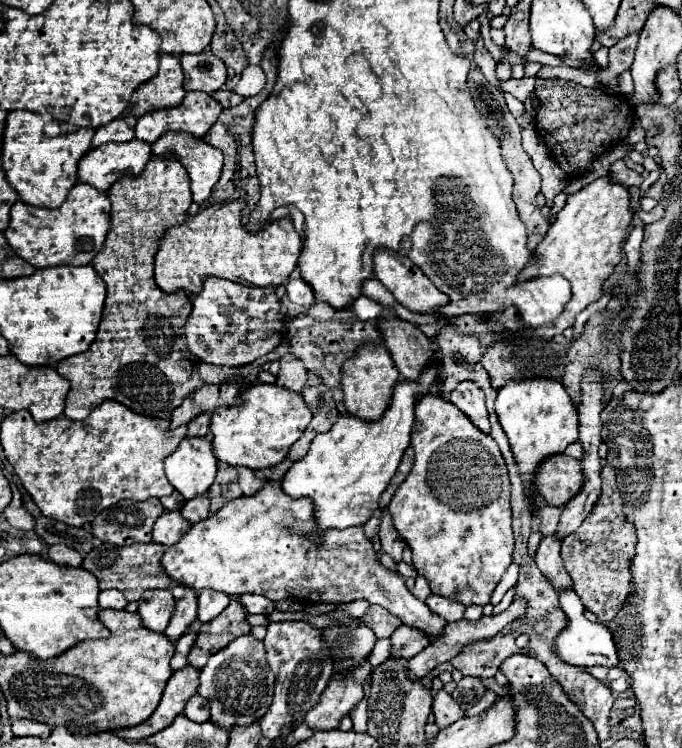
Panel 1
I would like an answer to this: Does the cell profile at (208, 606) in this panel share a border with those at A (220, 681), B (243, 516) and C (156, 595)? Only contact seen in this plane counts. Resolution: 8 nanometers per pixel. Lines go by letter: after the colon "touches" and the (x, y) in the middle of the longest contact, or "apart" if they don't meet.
A: apart
B: touches (216, 590)
C: apart

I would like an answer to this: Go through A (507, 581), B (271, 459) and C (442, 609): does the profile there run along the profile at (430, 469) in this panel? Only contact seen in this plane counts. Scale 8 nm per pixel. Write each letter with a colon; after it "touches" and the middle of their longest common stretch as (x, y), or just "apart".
A: touches (499, 581)
B: apart
C: touches (450, 597)

